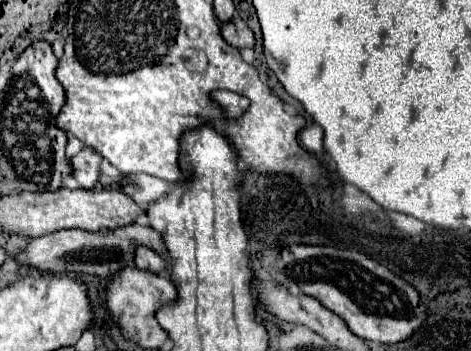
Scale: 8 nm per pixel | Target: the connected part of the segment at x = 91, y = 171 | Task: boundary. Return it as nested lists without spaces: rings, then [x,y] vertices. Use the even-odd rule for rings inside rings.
[[[82,148],[74,158],[72,158],[72,166],[74,166],[74,178],[84,186],[84,188],[94,188],[98,182],[98,166],[102,162],[102,156],[92,150],[92,148]]]

